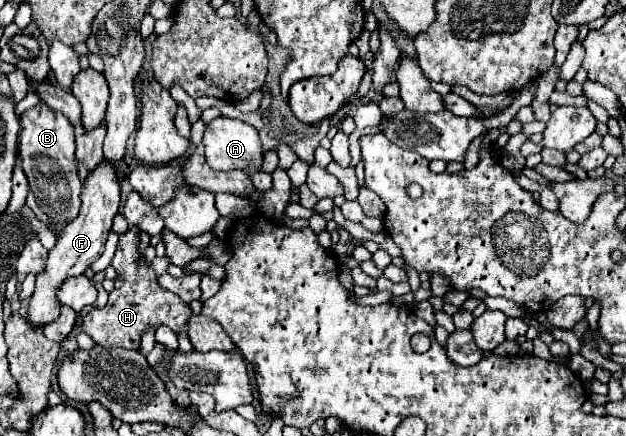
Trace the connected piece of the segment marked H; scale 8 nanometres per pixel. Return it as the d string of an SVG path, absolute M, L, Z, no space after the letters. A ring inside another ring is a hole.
M133 226L119 236L111 266L119 276L115 280L115 290L109 294L109 302L103 308L91 310L81 320L83 332L87 332L99 346L139 350L143 334L147 330L157 330L159 326L169 326L175 334L187 332L189 316L193 316L191 306L157 282L157 274L151 268L151 262L139 254L139 230L133 230Z

